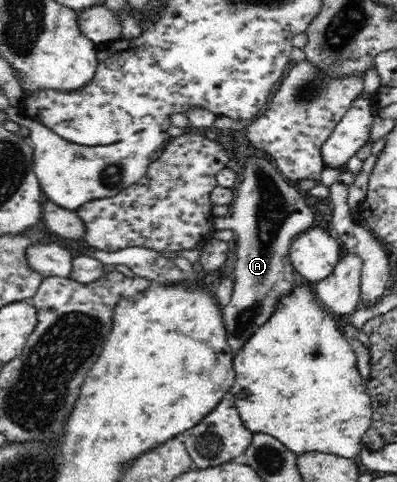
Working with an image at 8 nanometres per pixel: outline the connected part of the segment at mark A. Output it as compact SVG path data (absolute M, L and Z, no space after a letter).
M260 150L246 157L242 164L242 181L236 197L231 202L232 214L215 219L215 230L232 230L237 237L236 264L232 280L232 294L228 305L223 308L222 320L227 332L228 344L233 352L238 352L246 340L276 312L282 297L287 297L298 283L298 276L291 264L289 250L292 241L303 232L316 226L321 218L318 212L306 206L304 198L286 181L273 161Z

